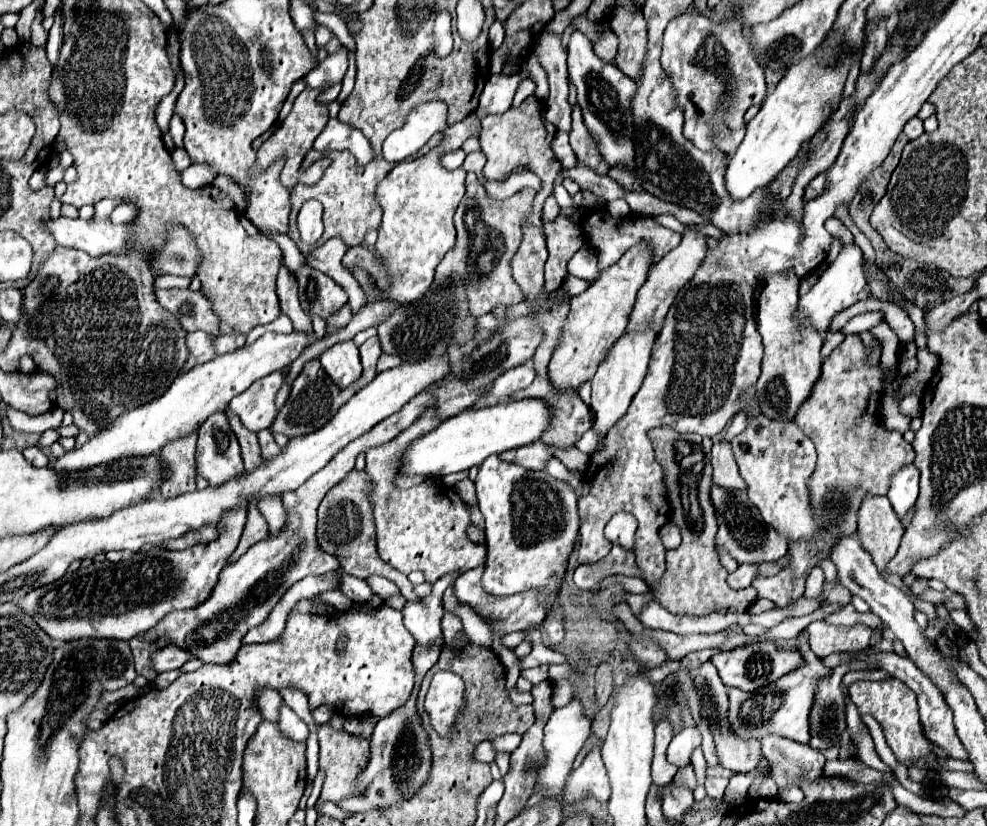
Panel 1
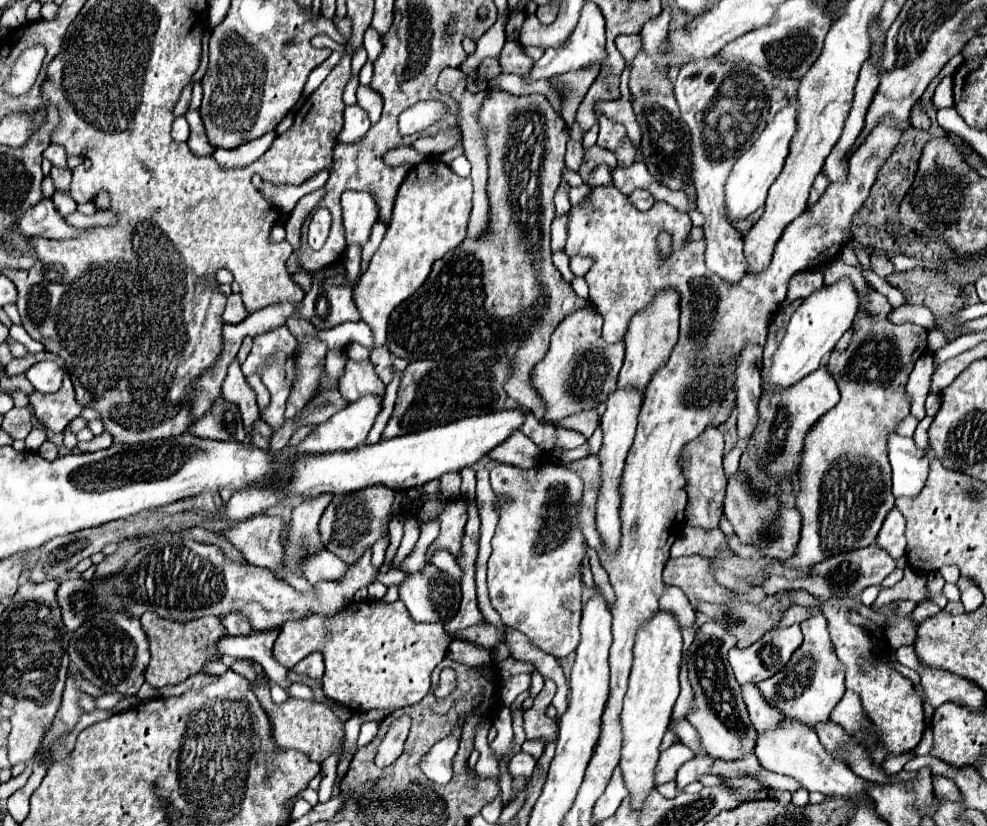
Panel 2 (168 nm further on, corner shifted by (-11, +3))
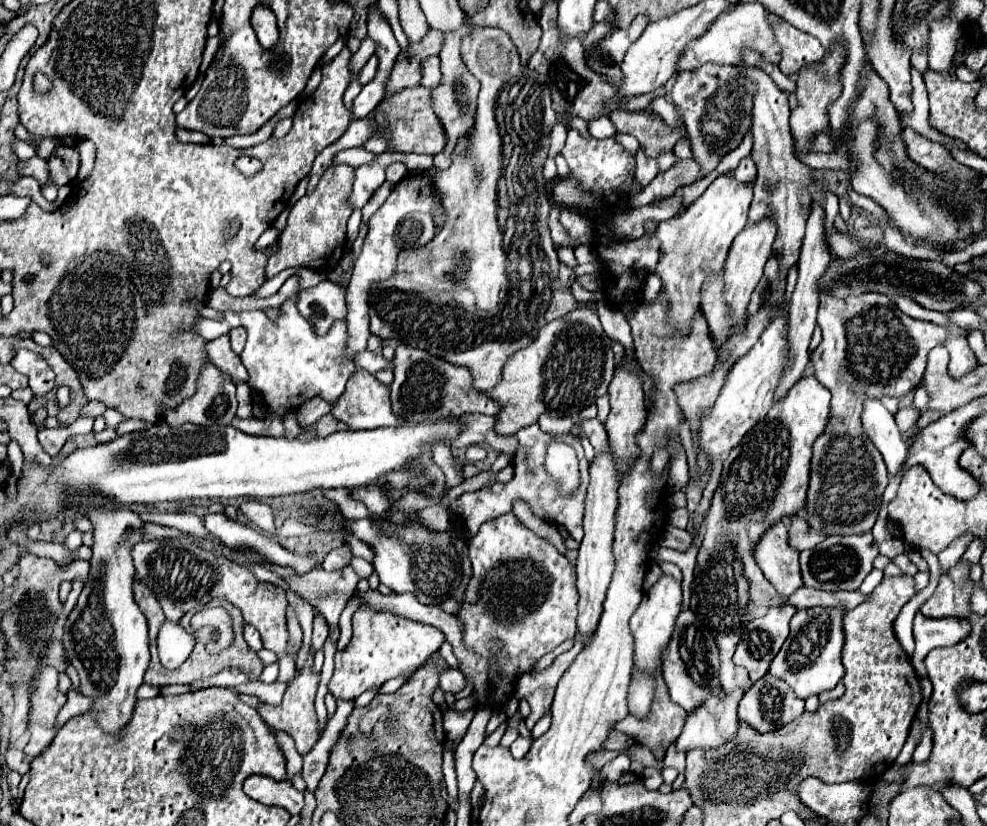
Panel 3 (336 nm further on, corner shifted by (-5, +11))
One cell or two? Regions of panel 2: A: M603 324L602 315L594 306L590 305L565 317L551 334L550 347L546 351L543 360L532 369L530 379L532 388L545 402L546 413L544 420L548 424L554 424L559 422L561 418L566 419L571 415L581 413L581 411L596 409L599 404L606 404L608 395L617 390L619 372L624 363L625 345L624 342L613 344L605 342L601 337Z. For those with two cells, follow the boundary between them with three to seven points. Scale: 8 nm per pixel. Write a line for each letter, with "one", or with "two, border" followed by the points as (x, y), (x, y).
A: one

